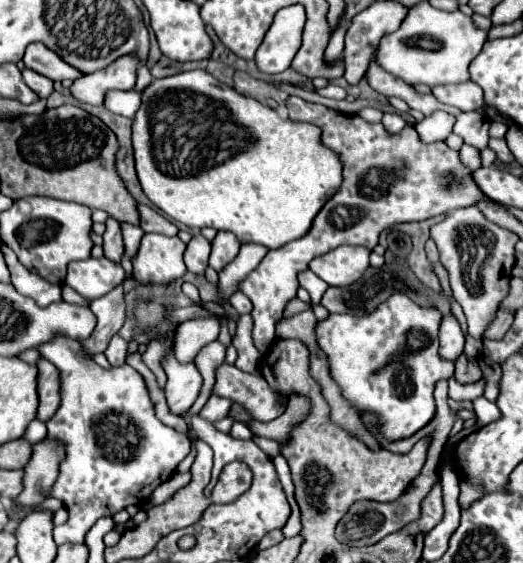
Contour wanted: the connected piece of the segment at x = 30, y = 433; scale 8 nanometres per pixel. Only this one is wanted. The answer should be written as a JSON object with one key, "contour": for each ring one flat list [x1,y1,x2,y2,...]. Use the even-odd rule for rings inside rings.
{"contour":[[35,419,33,423,29,423,29,427,27,427,23,439,27,439,29,443,37,443,37,441,41,441,45,435,47,435,47,427,45,427,45,423,41,423,41,421]]}

